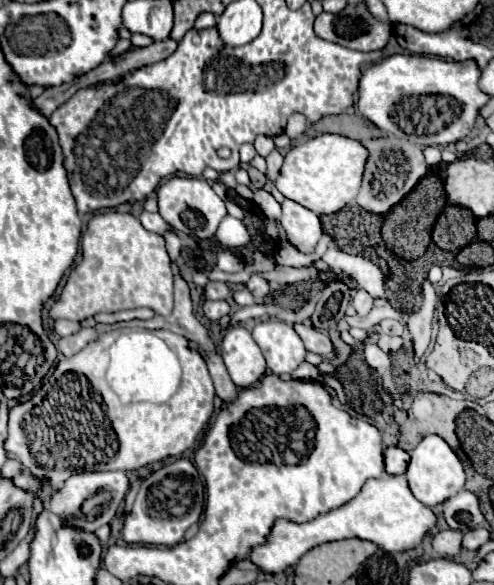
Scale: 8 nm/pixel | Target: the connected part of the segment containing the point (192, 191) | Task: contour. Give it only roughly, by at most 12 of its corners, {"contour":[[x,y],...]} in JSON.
{"contour":[[202,177],[156,189],[162,219],[190,237],[214,237],[224,201]]}

